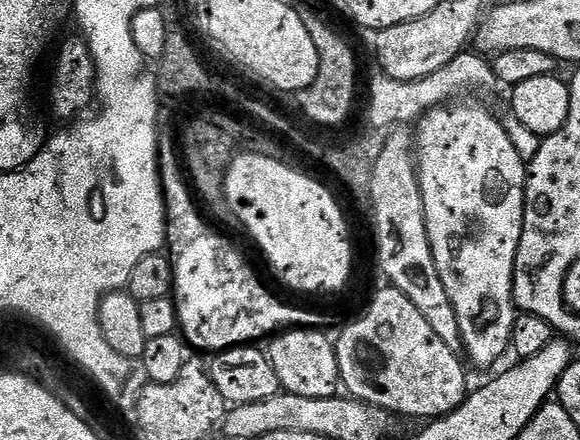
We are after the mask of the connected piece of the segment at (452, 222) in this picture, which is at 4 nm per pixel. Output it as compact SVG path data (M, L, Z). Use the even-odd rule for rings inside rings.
M449 103L444 107L430 109L416 122L415 132L415 156L417 158L417 178L421 188L421 198L425 208L425 222L427 223L427 235L431 243L431 251L435 259L435 267L439 271L439 279L443 279L443 287L447 287L447 295L451 299L451 307L455 307L455 319L459 319L459 331L461 343L466 358L470 357L477 365L493 365L506 352L511 349L513 340L513 324L519 312L513 304L513 272L517 262L517 248L523 231L523 219L525 218L525 179L527 165L521 161L519 153L515 149L504 124L489 109L481 105L459 105L461 103Z

